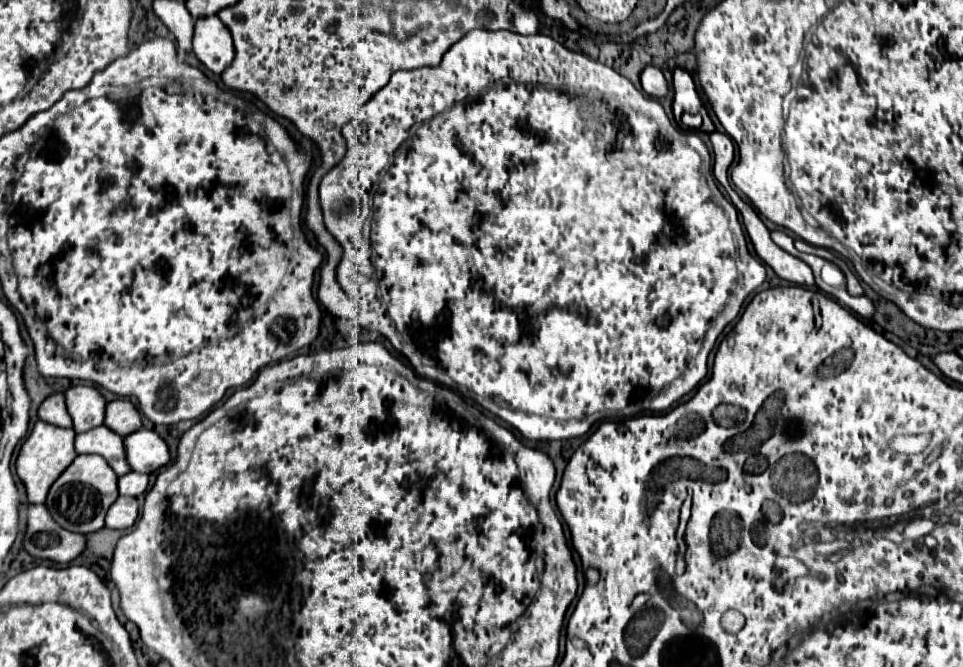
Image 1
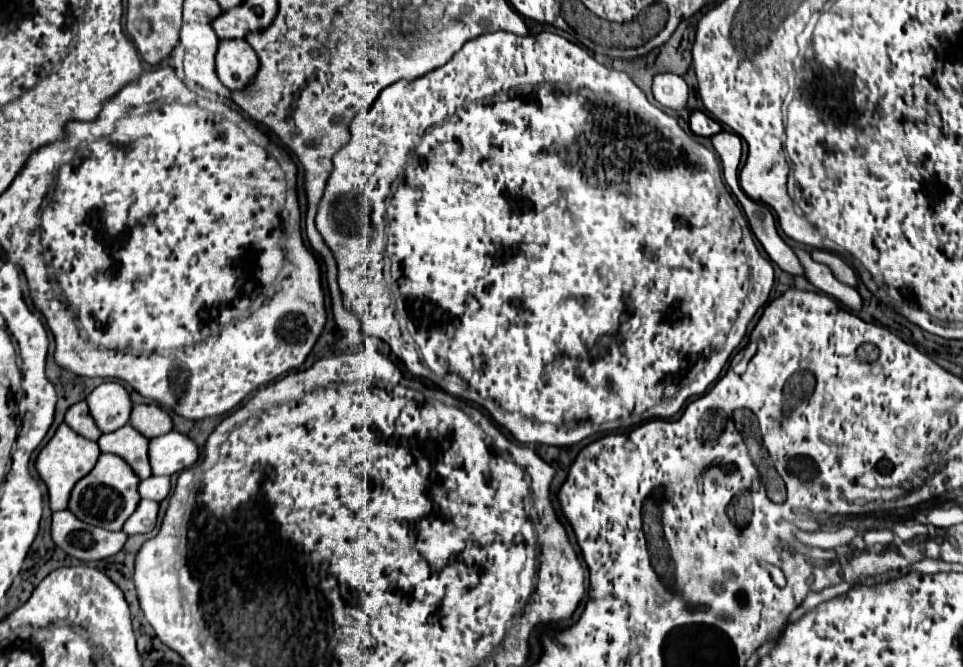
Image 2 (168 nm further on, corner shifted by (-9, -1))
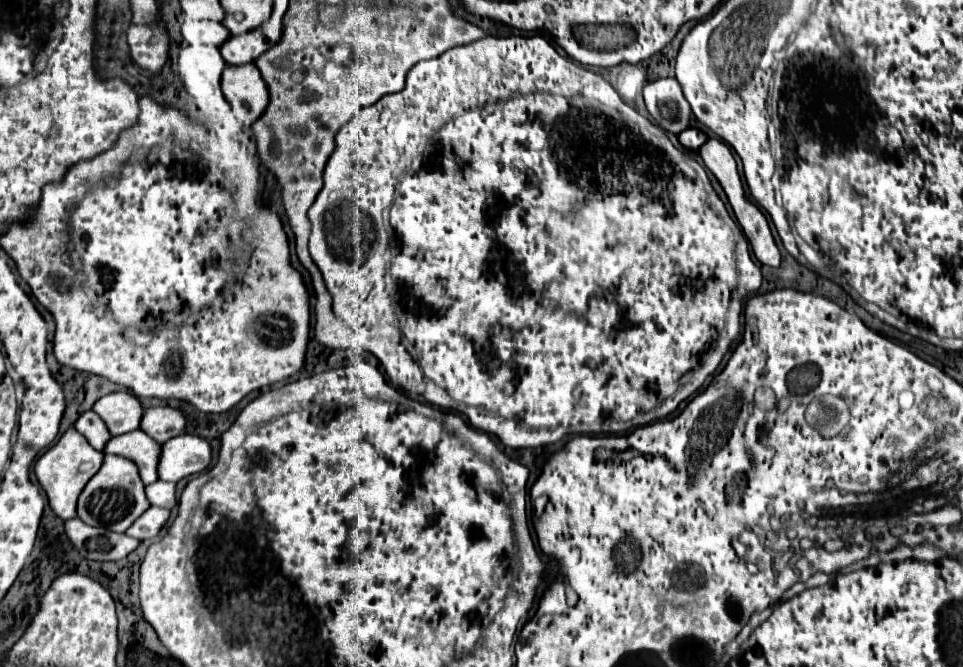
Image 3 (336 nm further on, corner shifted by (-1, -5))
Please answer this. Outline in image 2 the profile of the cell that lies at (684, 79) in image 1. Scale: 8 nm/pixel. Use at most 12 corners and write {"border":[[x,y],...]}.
{"border":[[702,110],[690,114],[690,130],[698,136],[714,136],[722,126]]}

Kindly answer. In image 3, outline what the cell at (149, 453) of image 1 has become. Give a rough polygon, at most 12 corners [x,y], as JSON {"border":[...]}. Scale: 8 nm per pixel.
{"border":[[196,434],[162,444],[158,476],[204,472],[212,446]]}

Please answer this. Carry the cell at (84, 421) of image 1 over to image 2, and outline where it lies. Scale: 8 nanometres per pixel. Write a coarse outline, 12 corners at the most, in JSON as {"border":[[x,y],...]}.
{"border":[[104,382],[86,402],[100,432],[128,424],[124,386]]}

